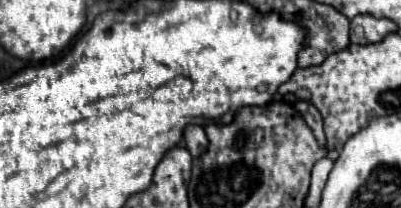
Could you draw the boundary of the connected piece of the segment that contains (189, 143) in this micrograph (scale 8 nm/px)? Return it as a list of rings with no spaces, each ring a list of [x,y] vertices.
[[[186,126],[186,130],[184,130],[184,146],[188,148],[188,152],[194,158],[204,154],[204,150],[208,148],[208,138],[204,134],[204,128],[202,126]]]

